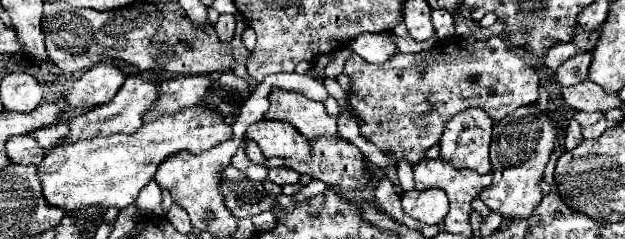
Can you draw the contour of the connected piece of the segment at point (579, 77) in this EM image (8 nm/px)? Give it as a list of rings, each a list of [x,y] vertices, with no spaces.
[[[580,53],[580,55],[572,55],[570,59],[566,59],[558,71],[556,71],[556,81],[560,85],[576,85],[588,79],[588,67],[590,67],[592,55],[590,53]]]

